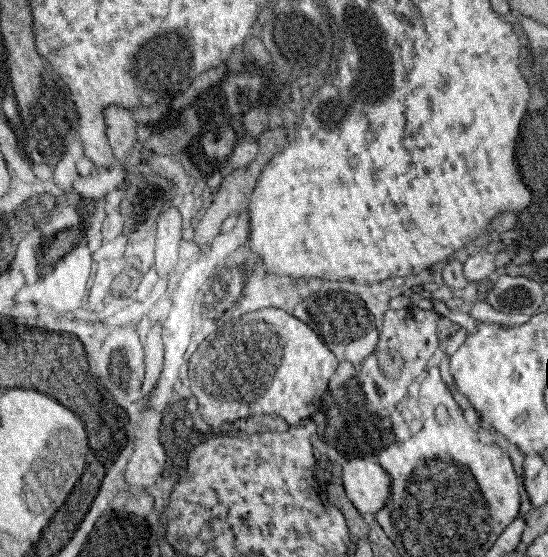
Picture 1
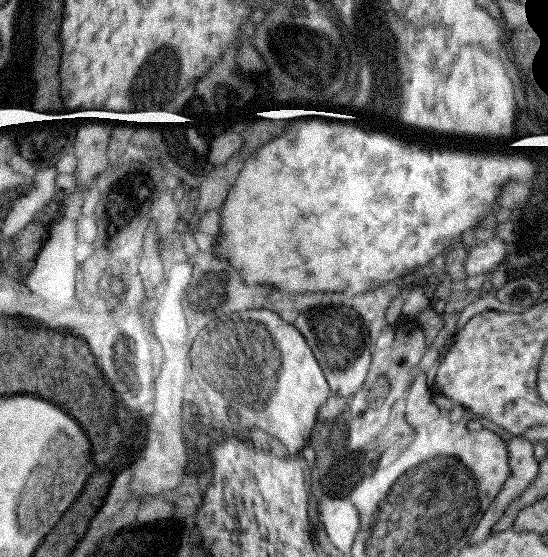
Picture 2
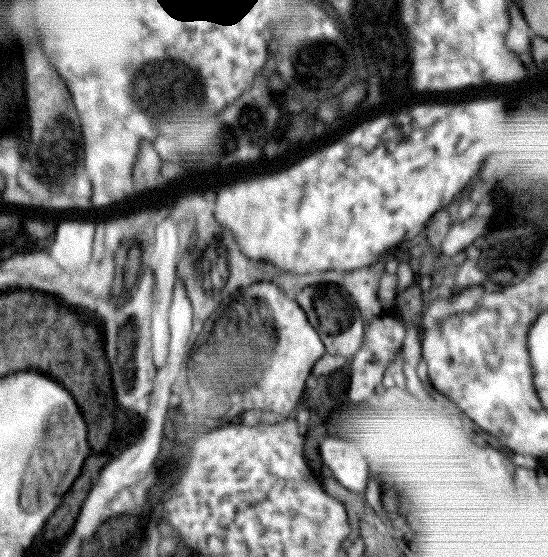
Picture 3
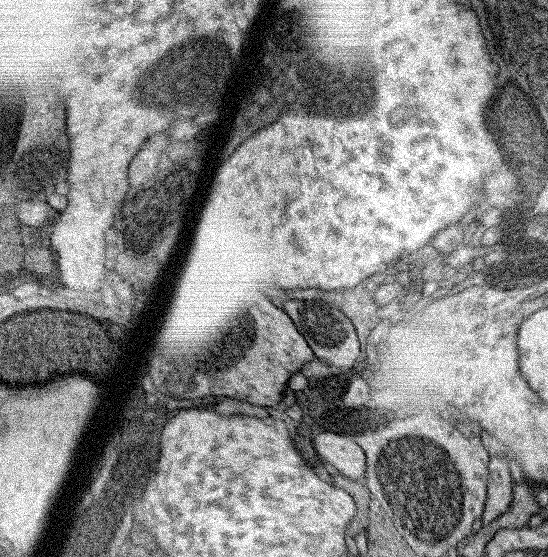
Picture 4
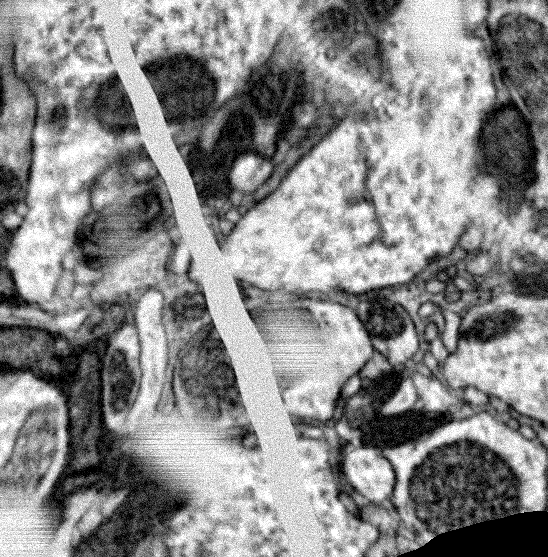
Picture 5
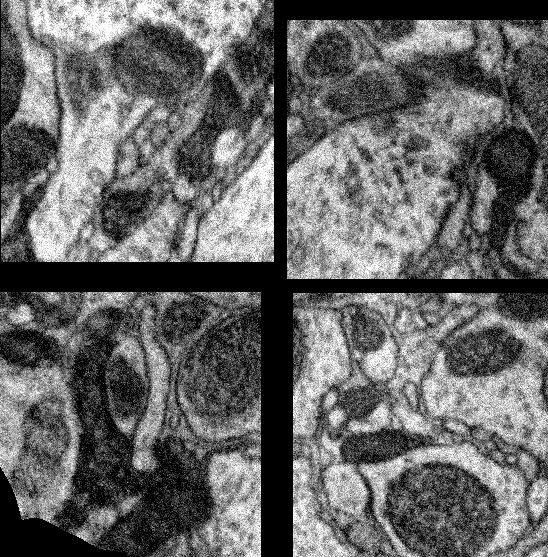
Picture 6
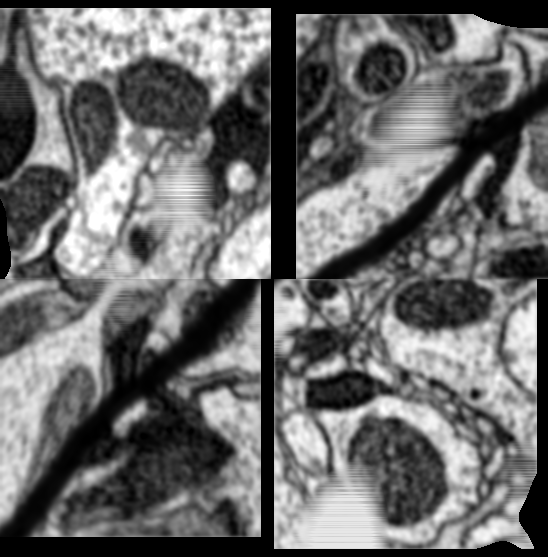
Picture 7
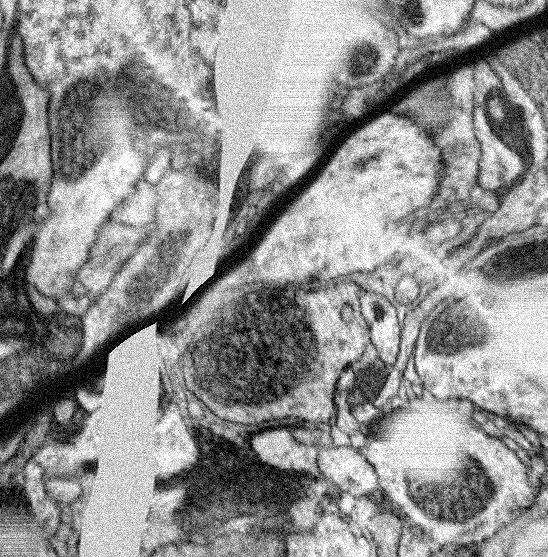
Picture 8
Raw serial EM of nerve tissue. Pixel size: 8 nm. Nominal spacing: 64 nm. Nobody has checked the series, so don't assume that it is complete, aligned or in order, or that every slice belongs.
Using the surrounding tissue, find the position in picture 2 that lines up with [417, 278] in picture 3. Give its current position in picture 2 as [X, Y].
[434, 295]

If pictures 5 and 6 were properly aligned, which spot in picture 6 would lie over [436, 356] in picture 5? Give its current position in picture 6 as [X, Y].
[415, 380]

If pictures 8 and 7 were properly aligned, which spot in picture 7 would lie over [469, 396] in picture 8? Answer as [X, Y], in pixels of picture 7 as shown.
[450, 384]

